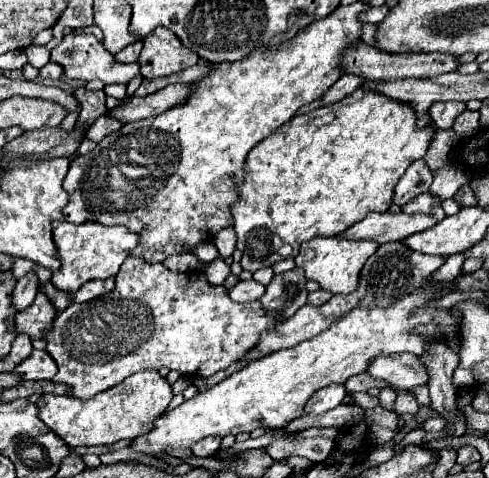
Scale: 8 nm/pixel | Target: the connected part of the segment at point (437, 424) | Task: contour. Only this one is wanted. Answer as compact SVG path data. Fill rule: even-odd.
M435 416L435 418L427 418L427 420L423 422L423 430L425 430L427 434L443 432L443 428L445 428L445 420L439 418L439 416Z

